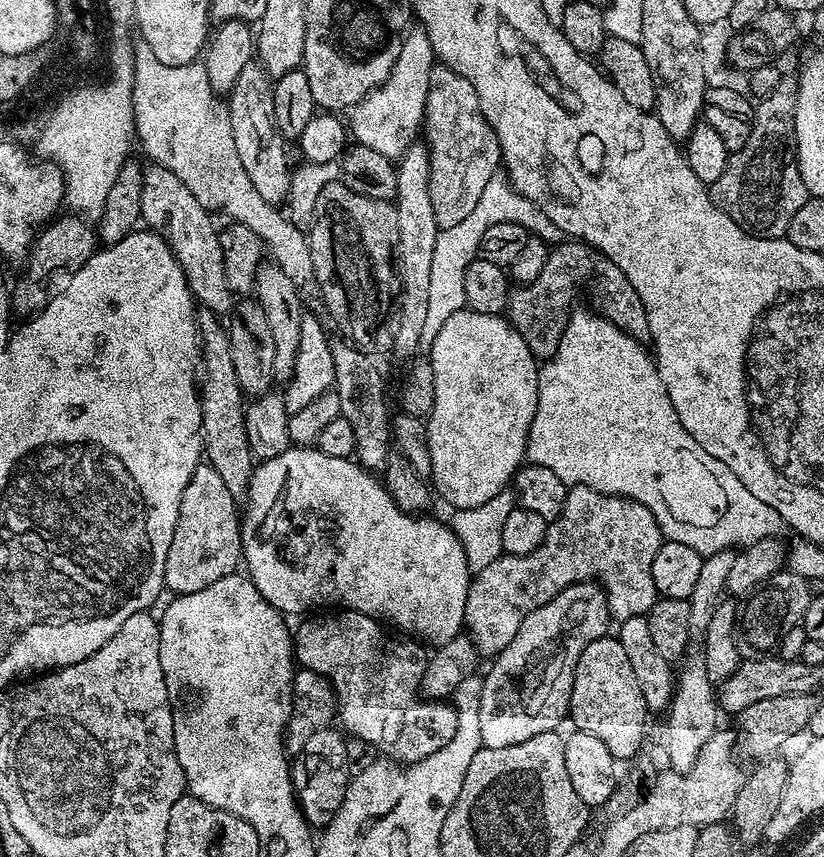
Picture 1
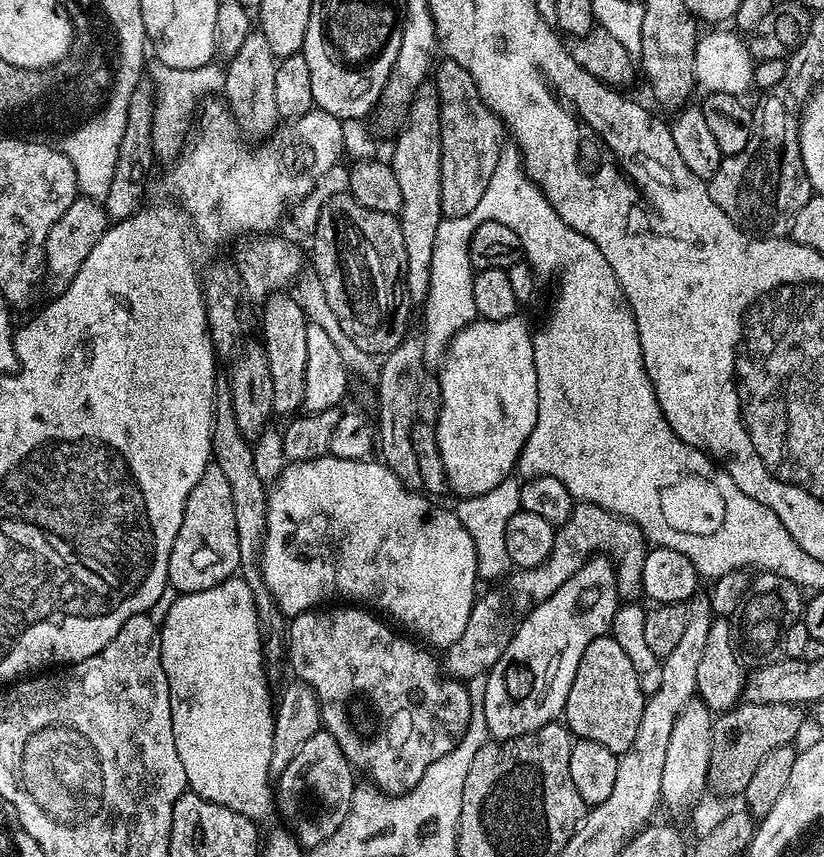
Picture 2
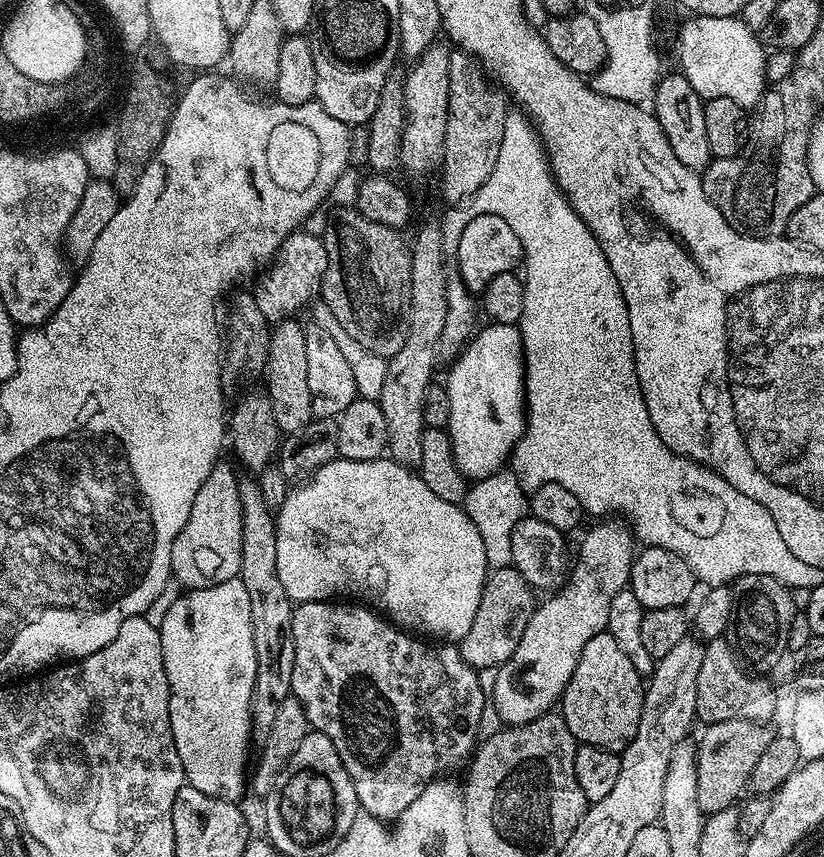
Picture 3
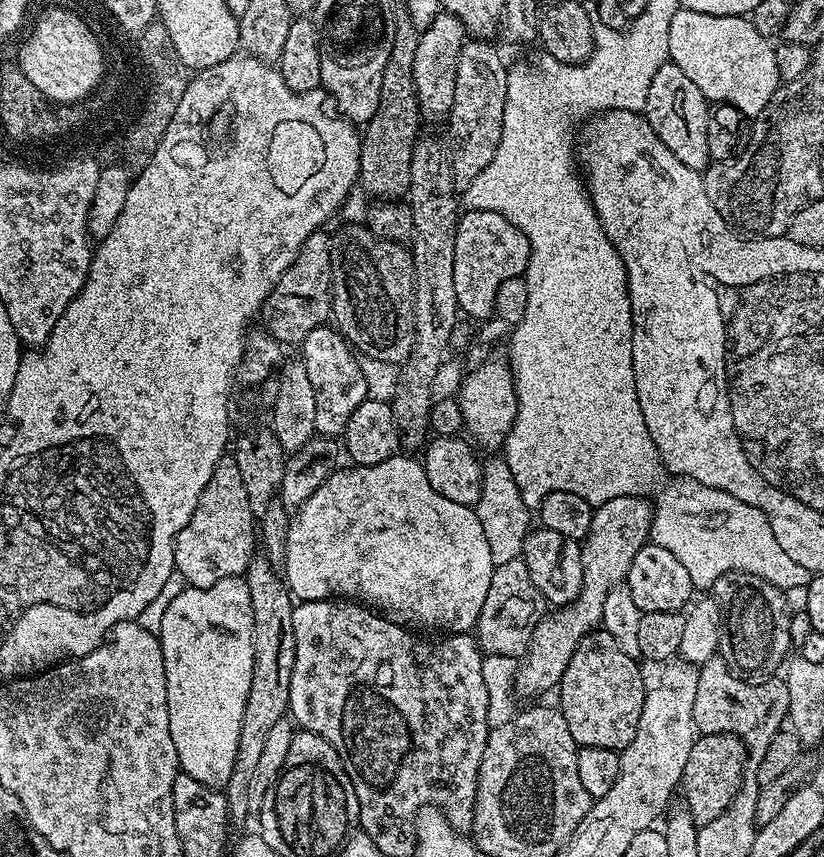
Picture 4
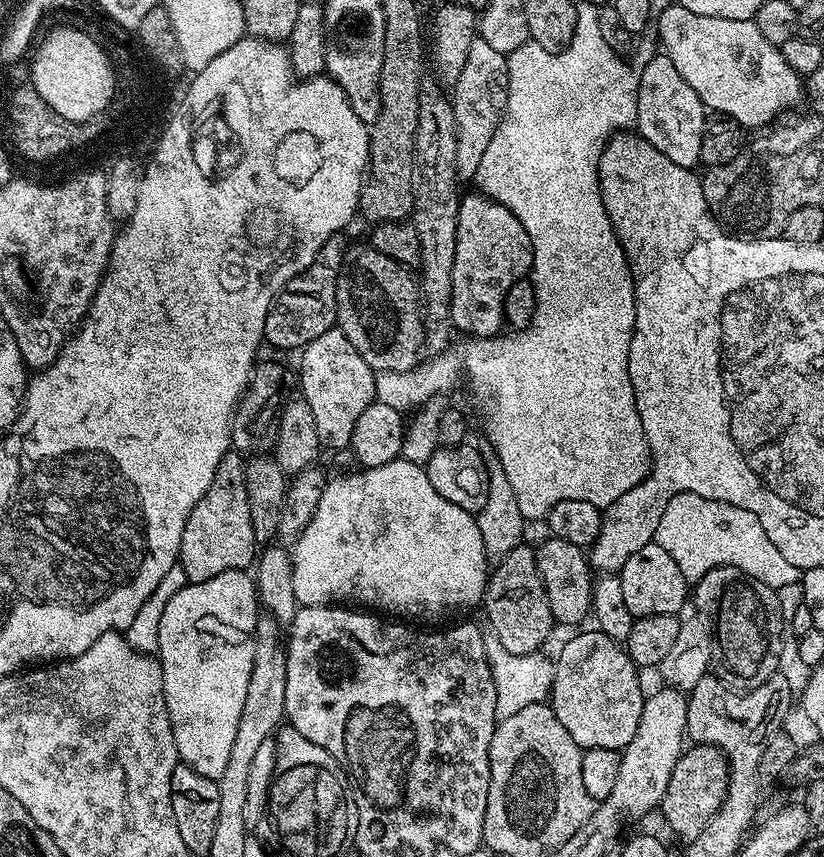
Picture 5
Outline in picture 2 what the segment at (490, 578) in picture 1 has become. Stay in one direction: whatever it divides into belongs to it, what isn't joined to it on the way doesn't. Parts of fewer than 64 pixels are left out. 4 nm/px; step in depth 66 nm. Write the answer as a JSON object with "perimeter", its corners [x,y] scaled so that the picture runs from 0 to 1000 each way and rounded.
{"perimeter":[[[704,586],[695,592],[689,608],[675,616],[672,637],[663,652],[647,663],[626,663],[615,673],[617,686],[621,690],[623,698],[636,705],[635,707],[653,706],[663,698],[674,695],[675,690],[684,685],[687,674],[695,672],[715,649],[732,646],[748,659],[748,683],[754,701],[767,702],[782,690],[779,660],[788,638],[788,631],[782,629],[780,618],[766,607],[737,597],[725,588]]]}

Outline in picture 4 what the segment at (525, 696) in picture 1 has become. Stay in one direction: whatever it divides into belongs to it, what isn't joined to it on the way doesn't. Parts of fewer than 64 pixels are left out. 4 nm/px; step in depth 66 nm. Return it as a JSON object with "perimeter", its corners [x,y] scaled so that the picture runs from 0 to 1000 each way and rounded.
{"perimeter":[[[756,579],[722,589],[716,623],[706,632],[706,684],[695,705],[666,713],[653,726],[641,760],[633,767],[625,791],[625,806],[636,812],[655,812],[678,799],[692,768],[715,737],[729,732],[731,706],[740,688],[758,680],[772,641],[788,634],[794,593],[780,579]]]}

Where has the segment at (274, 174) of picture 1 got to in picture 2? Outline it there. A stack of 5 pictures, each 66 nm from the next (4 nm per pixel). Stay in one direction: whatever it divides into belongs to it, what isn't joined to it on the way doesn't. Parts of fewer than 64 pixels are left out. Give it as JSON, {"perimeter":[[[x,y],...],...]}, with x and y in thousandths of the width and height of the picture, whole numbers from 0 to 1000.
{"perimeter":[[[308,35],[294,49],[294,54],[275,71],[272,85],[269,105],[271,116],[278,130],[286,137],[291,153],[297,156],[305,154],[330,154],[335,144],[341,144],[342,137],[337,133],[337,118],[333,111],[333,86],[337,68],[333,58],[328,58],[328,49],[323,49],[316,35]]]}

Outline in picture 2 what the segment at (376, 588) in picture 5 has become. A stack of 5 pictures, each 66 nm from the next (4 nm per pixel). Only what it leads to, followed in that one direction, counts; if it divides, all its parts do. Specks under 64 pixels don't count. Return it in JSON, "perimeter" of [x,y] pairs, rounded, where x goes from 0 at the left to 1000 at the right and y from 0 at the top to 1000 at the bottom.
{"perimeter":[[[402,530],[388,532],[385,537],[362,537],[351,540],[340,550],[339,558],[324,573],[323,618],[320,620],[320,634],[316,636],[314,659],[323,684],[346,720],[353,721],[368,714],[377,714],[394,702],[407,701],[403,700],[407,695],[414,695],[417,699],[414,701],[431,702],[437,707],[447,707],[447,704],[456,705],[458,715],[465,716],[472,725],[482,723],[482,726],[476,726],[484,729],[492,739],[504,743],[506,748],[513,749],[525,757],[542,758],[547,751],[556,749],[556,744],[561,744],[561,740],[570,726],[570,712],[578,706],[580,699],[580,690],[578,691],[580,651],[575,642],[575,628],[570,628],[570,618],[566,618],[566,614],[561,614],[561,609],[557,608],[547,592],[533,593],[529,589],[533,587],[528,582],[521,581],[513,573],[495,569],[483,558],[478,558],[476,550],[460,536],[416,537]]]}

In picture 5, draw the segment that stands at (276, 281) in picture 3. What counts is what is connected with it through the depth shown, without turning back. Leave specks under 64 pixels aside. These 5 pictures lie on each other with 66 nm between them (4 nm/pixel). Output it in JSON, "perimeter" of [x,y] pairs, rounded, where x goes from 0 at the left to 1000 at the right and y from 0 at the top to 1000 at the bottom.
{"perimeter":[[[411,274],[394,282],[388,300],[365,322],[358,322],[345,340],[337,342],[330,361],[323,366],[320,396],[335,406],[368,408],[386,390],[409,382],[408,377],[408,329],[413,320],[413,307],[417,305],[420,285]]]}

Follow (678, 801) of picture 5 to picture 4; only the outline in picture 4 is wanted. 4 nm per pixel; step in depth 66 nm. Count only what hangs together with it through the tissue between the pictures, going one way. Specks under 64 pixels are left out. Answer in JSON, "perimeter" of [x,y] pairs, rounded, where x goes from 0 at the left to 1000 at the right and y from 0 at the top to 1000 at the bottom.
{"perimeter":[[[868,854],[860,859],[846,858],[842,870],[837,875],[837,884],[833,884],[833,898],[828,898],[824,928],[830,928],[829,937],[835,949],[845,956],[846,963],[867,959],[886,936],[891,936],[891,926],[903,911],[905,879],[900,867],[888,854]]]}

